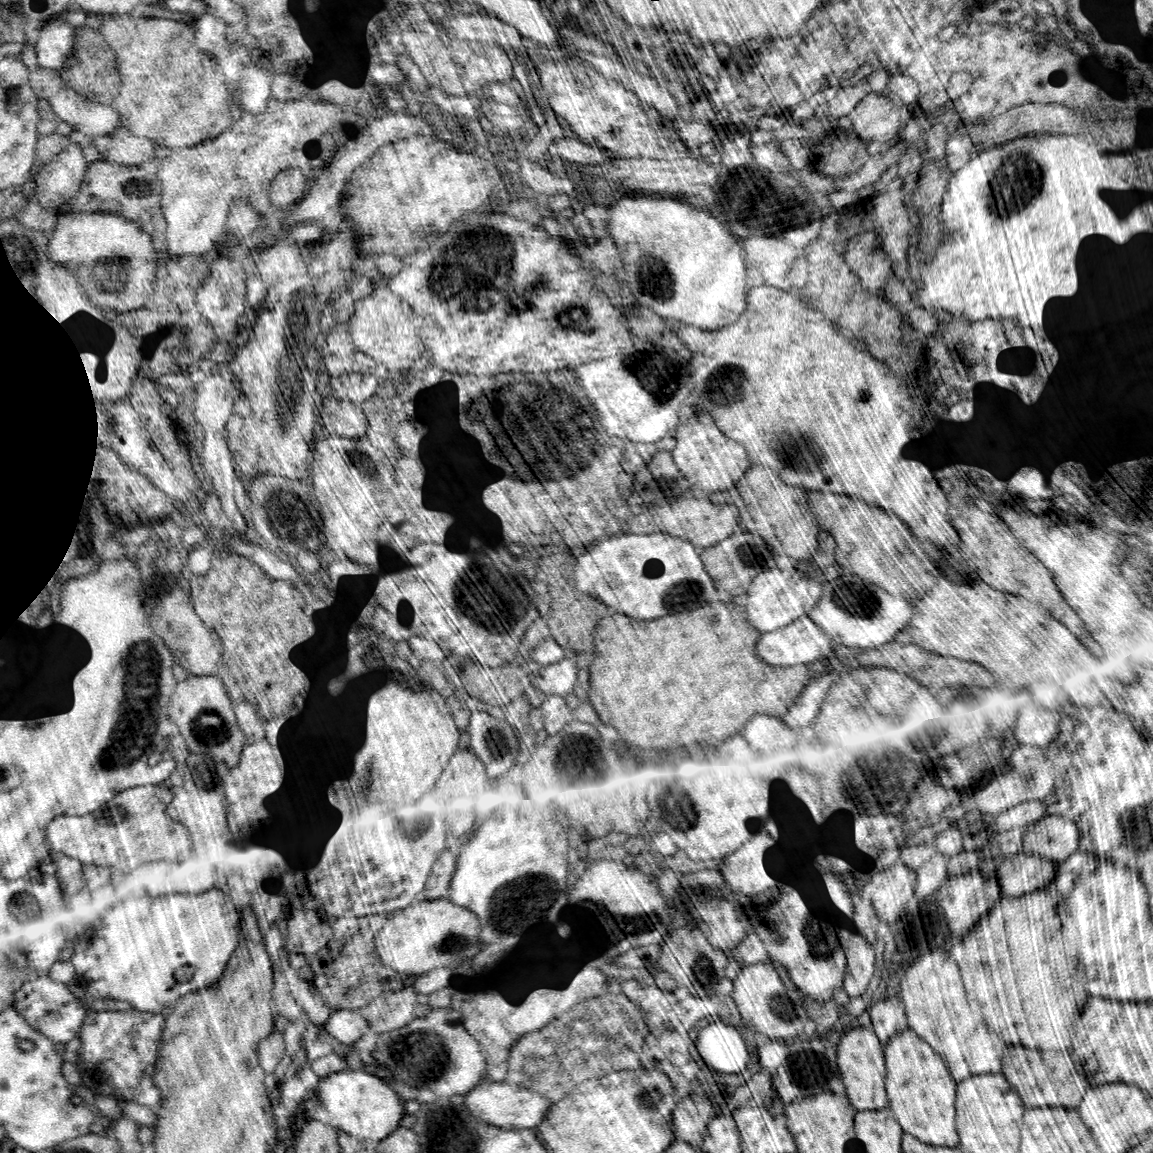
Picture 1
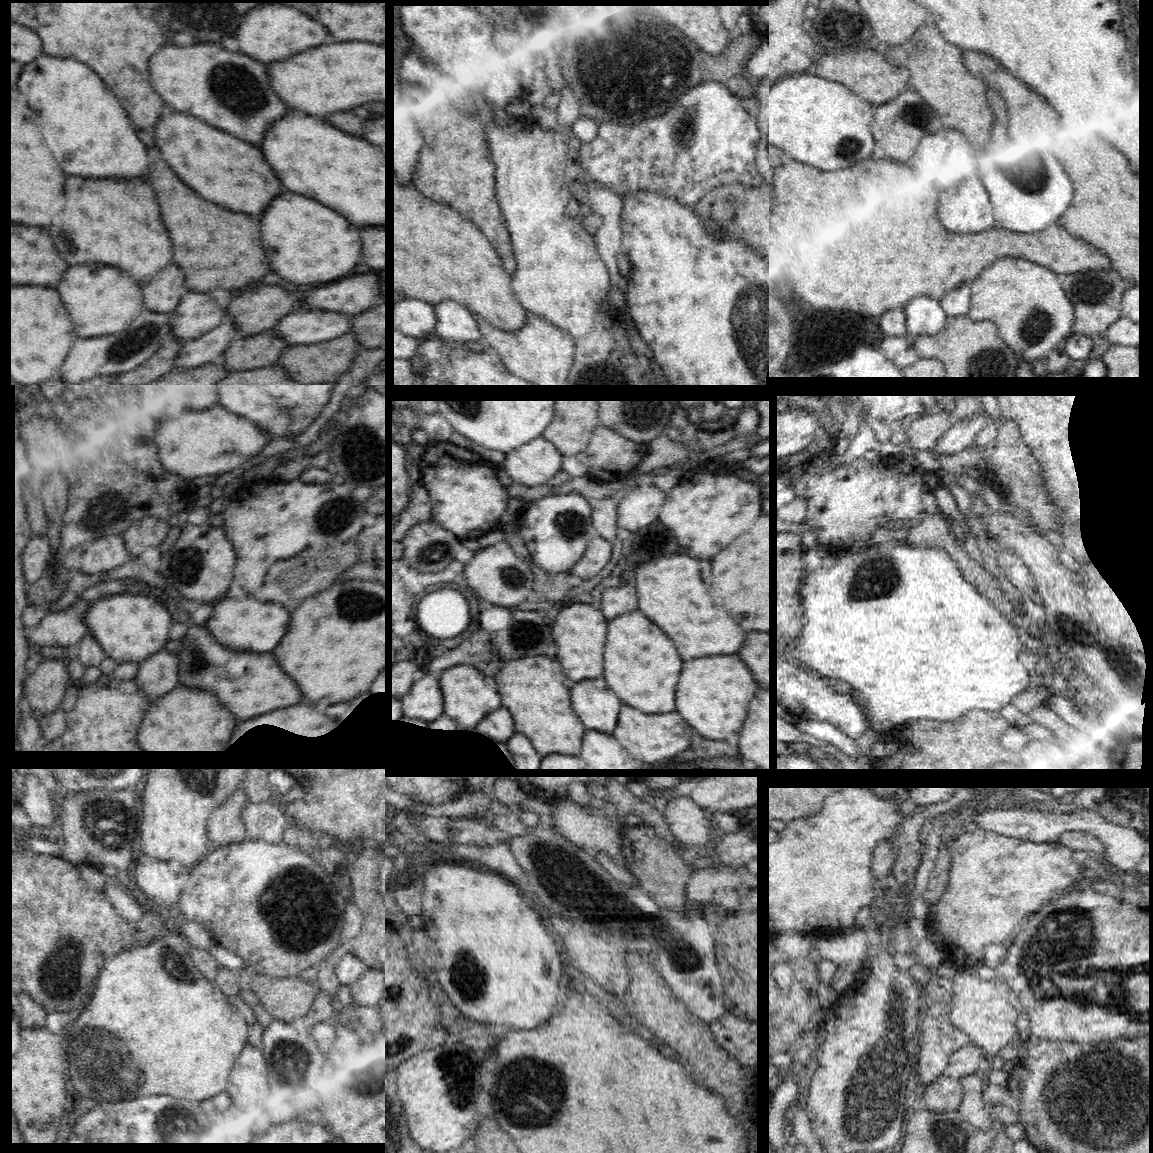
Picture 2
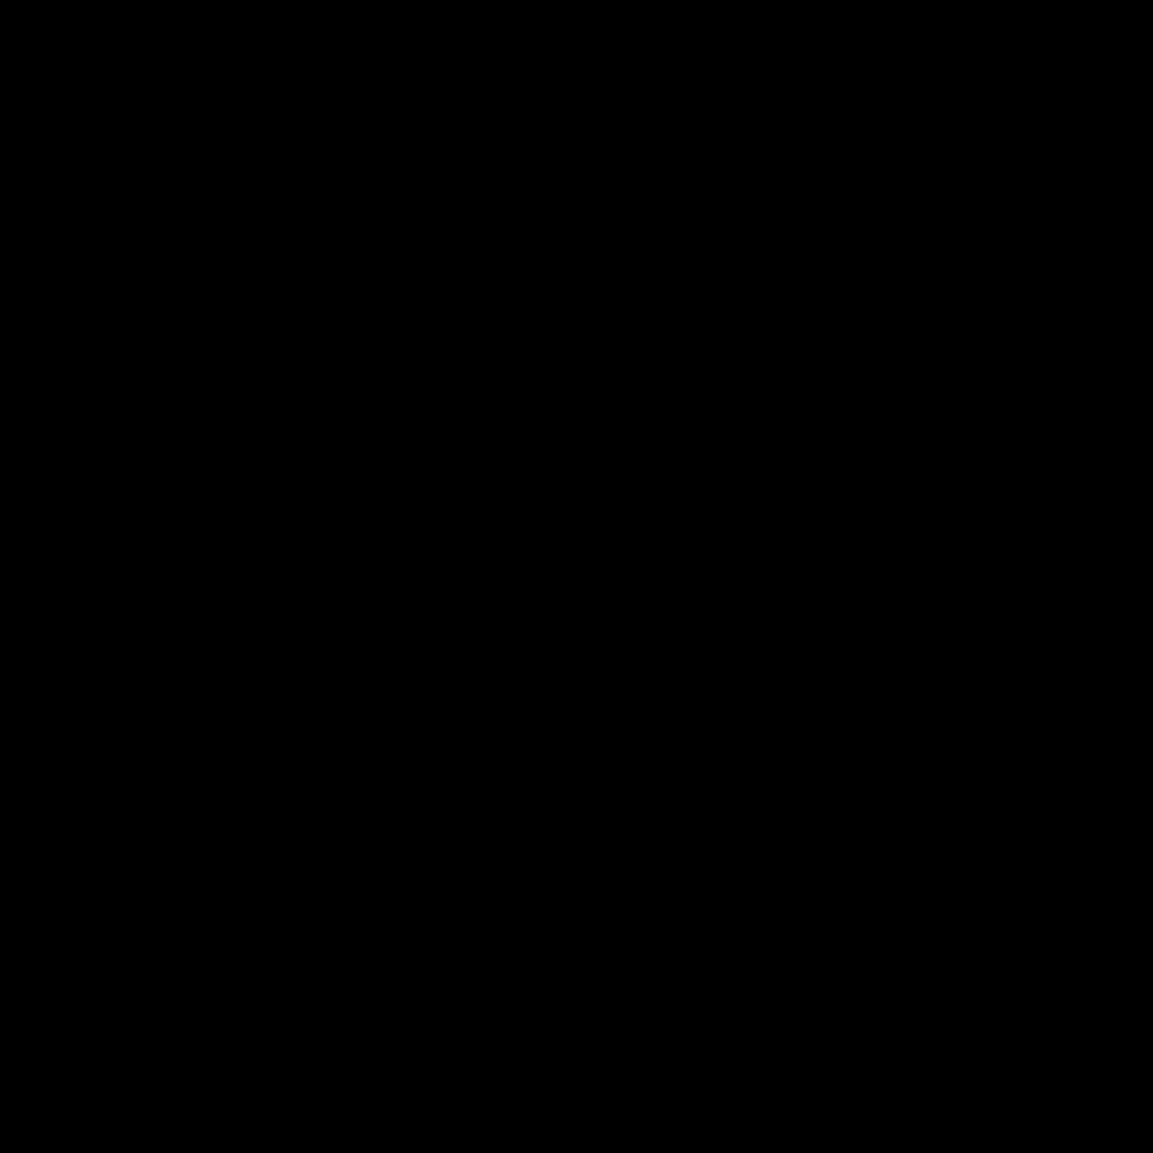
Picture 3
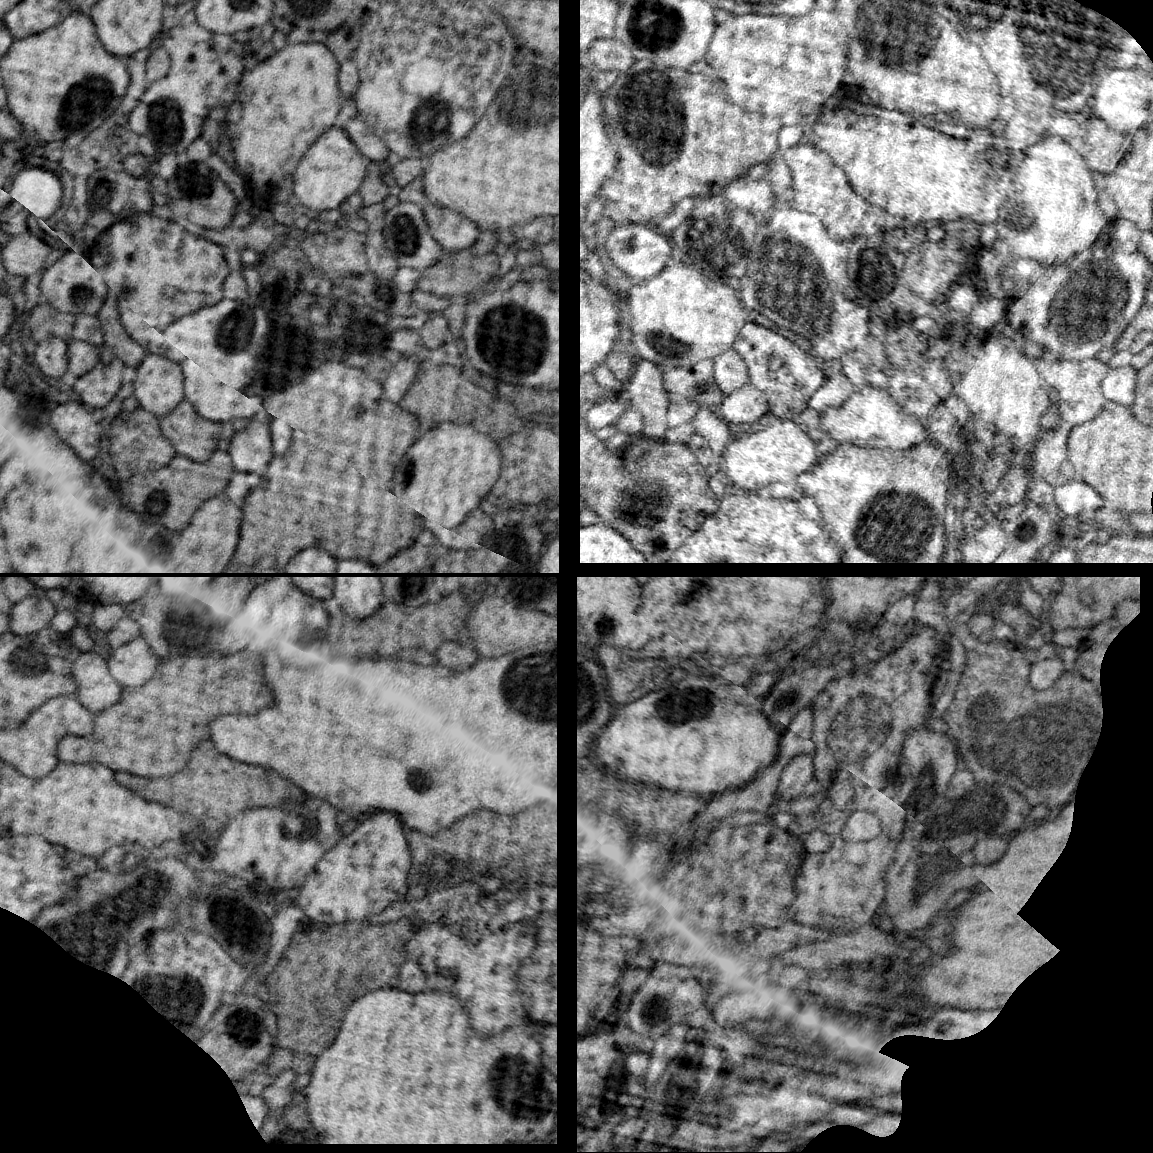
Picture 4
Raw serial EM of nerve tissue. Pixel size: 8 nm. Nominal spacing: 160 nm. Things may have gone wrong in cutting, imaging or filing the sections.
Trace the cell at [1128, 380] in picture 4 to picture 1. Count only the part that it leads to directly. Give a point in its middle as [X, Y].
[96, 120]

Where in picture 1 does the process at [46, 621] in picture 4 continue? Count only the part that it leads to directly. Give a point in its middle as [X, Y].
[1052, 837]

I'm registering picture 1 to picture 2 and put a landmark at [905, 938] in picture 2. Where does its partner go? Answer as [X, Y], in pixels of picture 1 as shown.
[311, 257]

